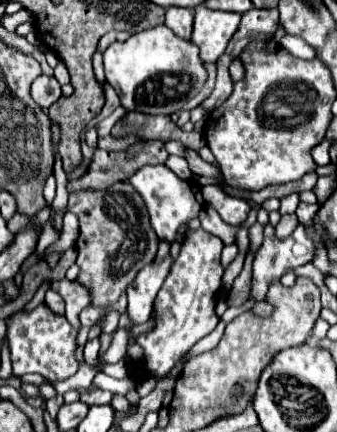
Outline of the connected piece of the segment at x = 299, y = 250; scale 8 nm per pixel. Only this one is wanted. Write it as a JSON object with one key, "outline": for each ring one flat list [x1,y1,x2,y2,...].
{"outline":[[298,225,296,231,284,241,274,237,272,227,266,227,264,243,254,259,250,295,256,301,262,301,266,297,270,281,280,279,286,269,296,269,300,265,312,263,314,255,316,255,316,243,308,237,304,225]]}

